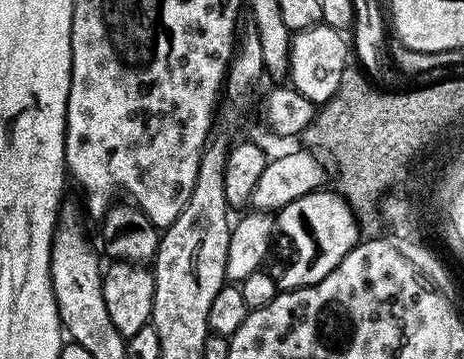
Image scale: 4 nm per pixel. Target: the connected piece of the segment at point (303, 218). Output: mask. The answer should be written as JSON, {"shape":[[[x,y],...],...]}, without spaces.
{"shape":[[[326,192],[309,193],[277,210],[277,232],[283,233],[294,248],[290,266],[282,274],[277,274],[279,290],[303,289],[320,283],[320,279],[324,279],[324,275],[336,268],[353,251],[354,246],[359,244],[360,230],[354,210],[337,192]]]}

